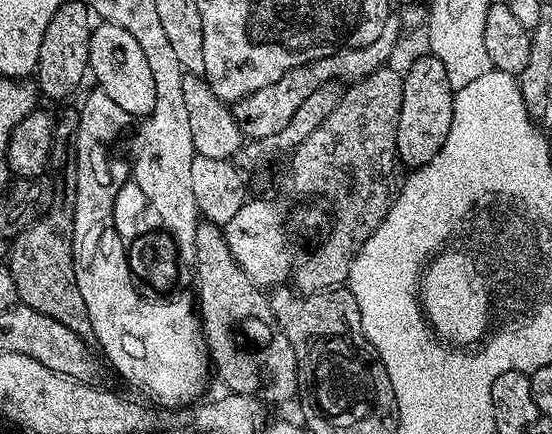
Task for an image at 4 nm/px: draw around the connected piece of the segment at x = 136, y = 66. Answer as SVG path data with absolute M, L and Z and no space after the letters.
M99 22L90 32L90 65L88 68L97 86L124 113L132 117L145 117L150 114L152 105L156 101L156 84L152 81L152 73L148 69L148 60L140 49L136 37L128 33L128 29L120 29L115 23Z

